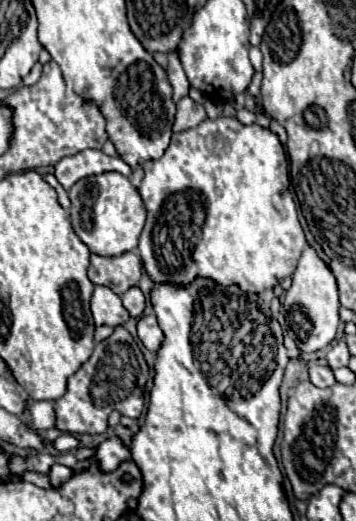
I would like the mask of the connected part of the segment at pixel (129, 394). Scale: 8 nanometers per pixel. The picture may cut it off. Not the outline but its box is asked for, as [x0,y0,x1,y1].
[54,326,148,434]

